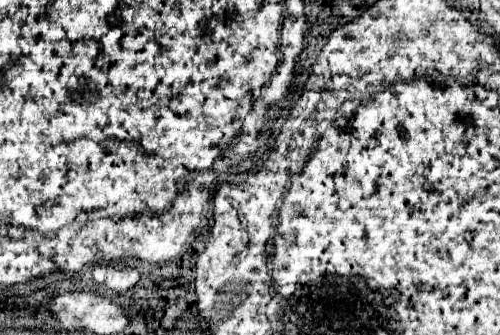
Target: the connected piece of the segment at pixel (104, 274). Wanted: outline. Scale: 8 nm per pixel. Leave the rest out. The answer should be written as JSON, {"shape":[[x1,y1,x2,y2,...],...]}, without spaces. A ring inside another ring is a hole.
{"shape":[[96,265,92,269,92,279,94,283,104,283,108,289,112,289,114,293,122,295,126,293,130,287,134,287,140,279,140,273,132,267,124,267,124,265]]}

